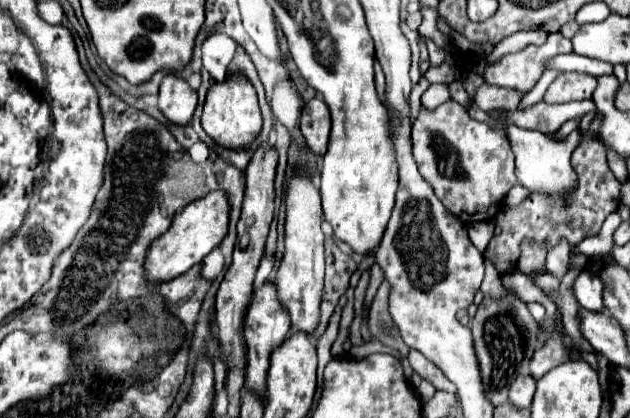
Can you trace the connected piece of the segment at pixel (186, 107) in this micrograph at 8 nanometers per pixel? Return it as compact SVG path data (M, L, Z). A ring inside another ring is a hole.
M176 74L164 76L160 84L160 112L176 126L188 126L192 114L196 110L196 92L188 86L188 82Z

